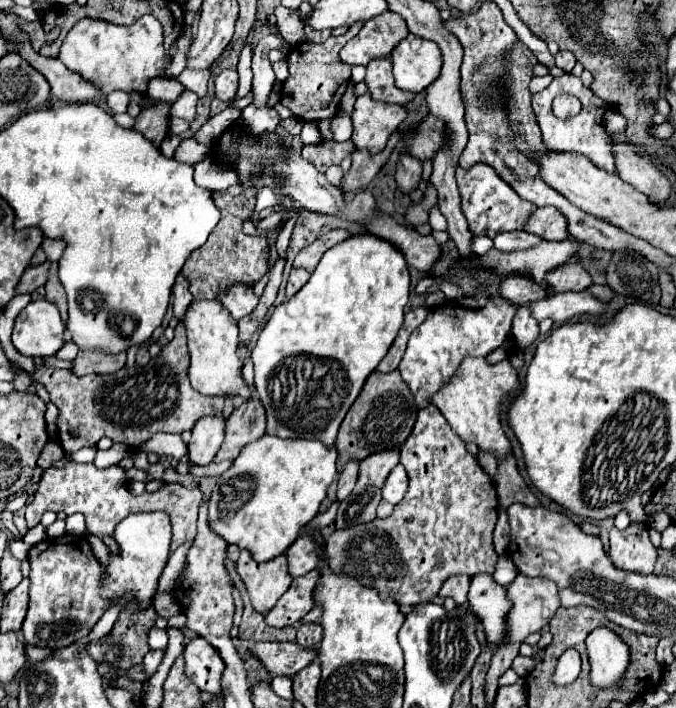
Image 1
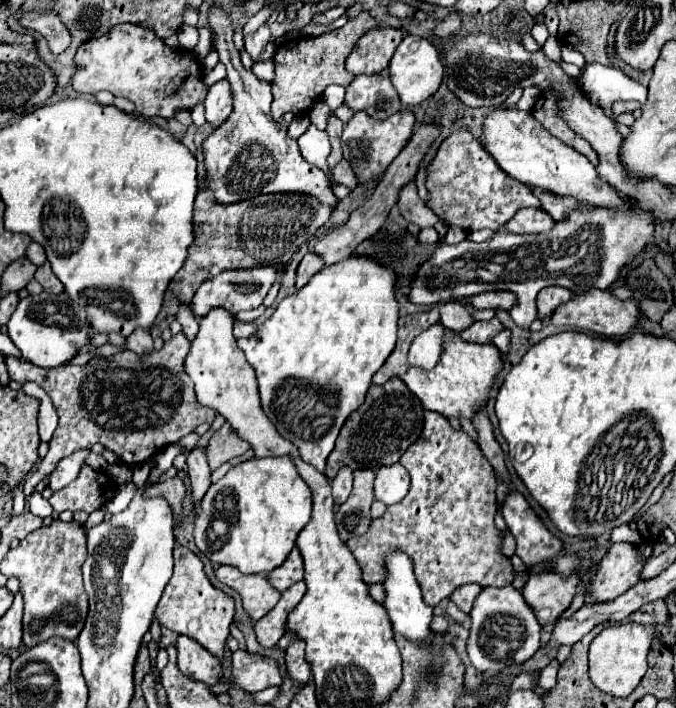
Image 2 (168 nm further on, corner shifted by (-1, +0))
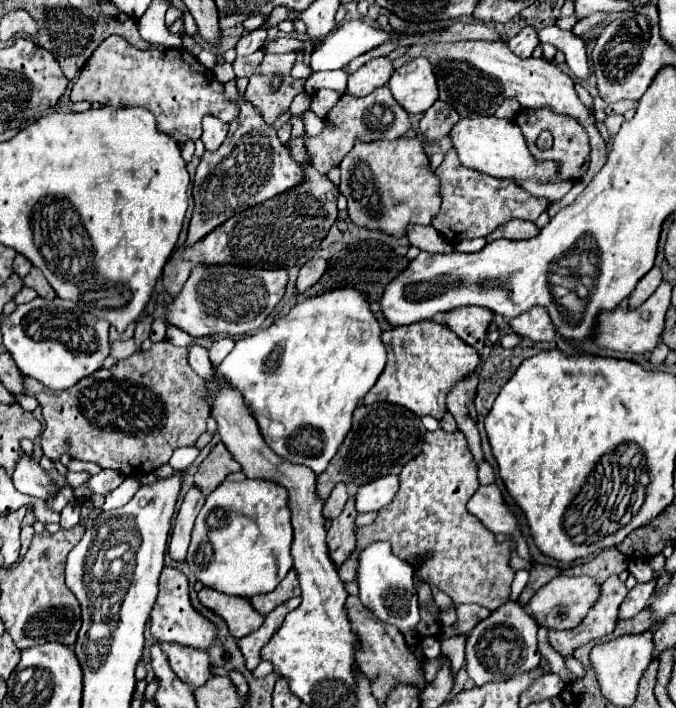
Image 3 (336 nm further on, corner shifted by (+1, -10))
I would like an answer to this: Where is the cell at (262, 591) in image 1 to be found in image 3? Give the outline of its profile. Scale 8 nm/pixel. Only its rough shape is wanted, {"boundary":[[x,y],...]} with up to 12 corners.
{"boundary":[[211,587],[199,591],[203,605],[227,621],[237,639],[259,629],[265,615],[249,599]]}

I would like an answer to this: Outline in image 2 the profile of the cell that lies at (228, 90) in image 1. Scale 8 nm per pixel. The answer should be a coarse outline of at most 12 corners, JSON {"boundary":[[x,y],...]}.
{"boundary":[[217,81],[205,97],[205,119],[219,127],[233,109],[229,83]]}

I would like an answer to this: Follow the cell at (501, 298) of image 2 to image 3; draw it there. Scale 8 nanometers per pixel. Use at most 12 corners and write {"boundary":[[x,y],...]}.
{"boundary":[[459,307],[445,323],[477,351],[495,313],[485,307]]}

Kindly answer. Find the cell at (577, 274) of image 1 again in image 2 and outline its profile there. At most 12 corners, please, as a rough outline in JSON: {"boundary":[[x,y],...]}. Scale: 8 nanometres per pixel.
{"boundary":[[547,287],[537,295],[537,319],[551,313],[573,297],[569,289]]}

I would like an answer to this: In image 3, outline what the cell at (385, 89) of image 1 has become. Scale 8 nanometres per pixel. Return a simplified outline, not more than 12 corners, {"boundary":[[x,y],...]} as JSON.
{"boundary":[[389,87],[343,93],[325,131],[307,139],[313,167],[327,173],[353,141],[397,139],[409,115]]}

